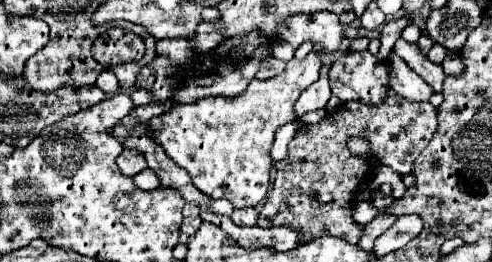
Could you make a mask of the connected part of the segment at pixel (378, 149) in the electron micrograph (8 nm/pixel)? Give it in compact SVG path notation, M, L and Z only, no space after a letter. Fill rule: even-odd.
M390 90L386 102L380 106L368 106L362 102L340 104L338 110L326 114L326 118L320 120L318 124L302 126L298 130L296 138L288 146L288 156L284 160L276 162L276 180L272 184L272 192L268 194L268 198L260 210L258 226L260 228L290 226L290 228L298 230L298 244L312 242L314 238L324 236L324 234L338 236L350 244L356 244L364 232L358 228L358 224L352 218L352 210L356 206L356 194L366 190L366 184L370 182L376 166L380 166L380 164L390 166L398 174L410 174L414 160L418 158L418 154L426 148L426 144L434 136L436 124L438 124L436 108L430 102L420 102L420 104L410 102L410 100L394 94L394 90ZM350 138L364 138L370 144L366 158L354 156L348 150Z

